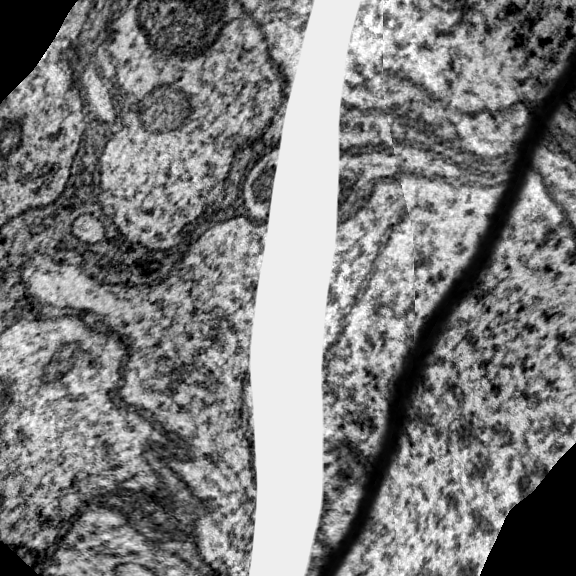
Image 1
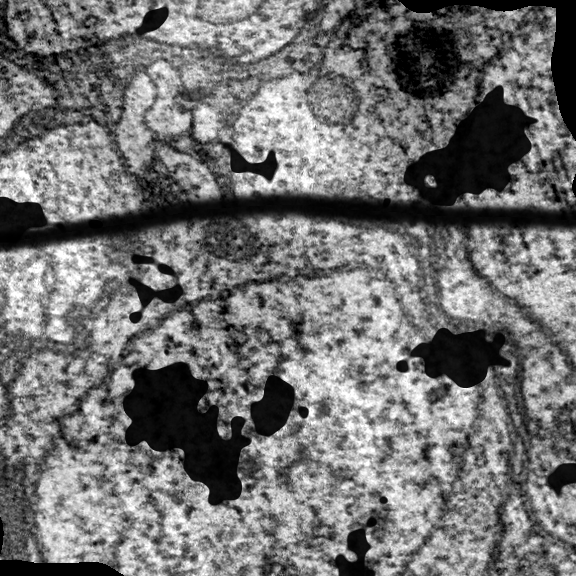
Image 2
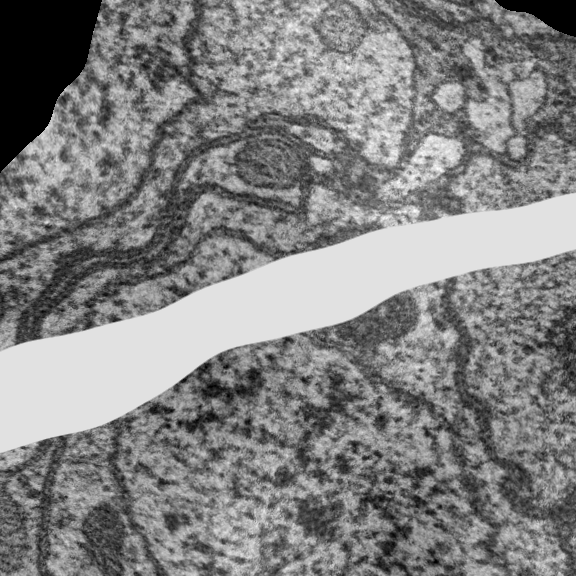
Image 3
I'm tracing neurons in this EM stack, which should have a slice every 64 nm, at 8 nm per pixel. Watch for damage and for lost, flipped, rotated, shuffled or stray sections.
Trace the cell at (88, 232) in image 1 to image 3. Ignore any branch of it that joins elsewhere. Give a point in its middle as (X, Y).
(448, 97)

